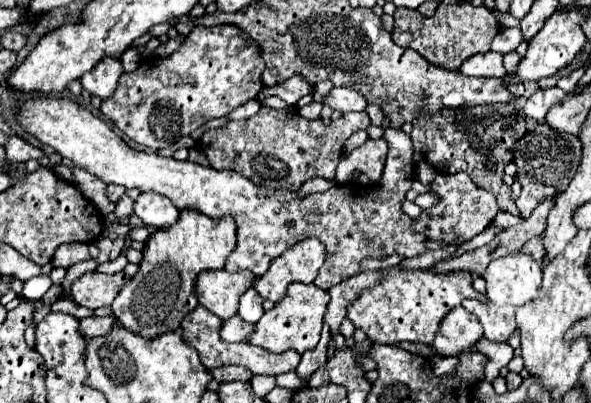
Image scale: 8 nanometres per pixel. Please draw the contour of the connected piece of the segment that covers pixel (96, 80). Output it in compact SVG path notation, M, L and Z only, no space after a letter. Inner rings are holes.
M104 58L104 62L100 62L100 66L94 66L92 72L84 74L80 78L80 82L92 96L108 100L114 94L114 90L118 86L118 78L122 72L124 70L122 70L120 60Z

